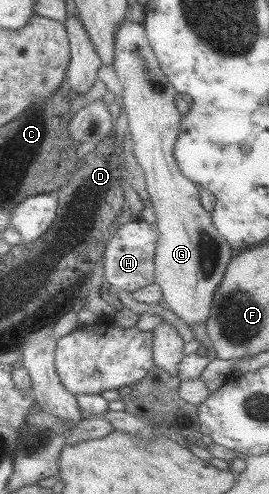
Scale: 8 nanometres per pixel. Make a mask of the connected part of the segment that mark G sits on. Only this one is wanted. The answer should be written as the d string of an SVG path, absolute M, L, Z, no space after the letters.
M130 16L124 17L120 27L114 33L115 61L113 69L123 86L123 107L129 123L129 134L133 141L134 157L144 171L149 199L154 206L157 229L160 233L156 244L155 282L162 288L163 301L169 305L182 321L191 328L194 325L205 324L210 317L210 307L214 293L226 273L227 265L232 259L232 247L226 238L216 229L213 217L202 206L199 186L187 179L178 162L174 158L174 143L180 135L180 121L182 115L176 106L176 95L179 92L169 83L168 77L162 72L160 62L147 39L145 27L142 23L132 22Z

